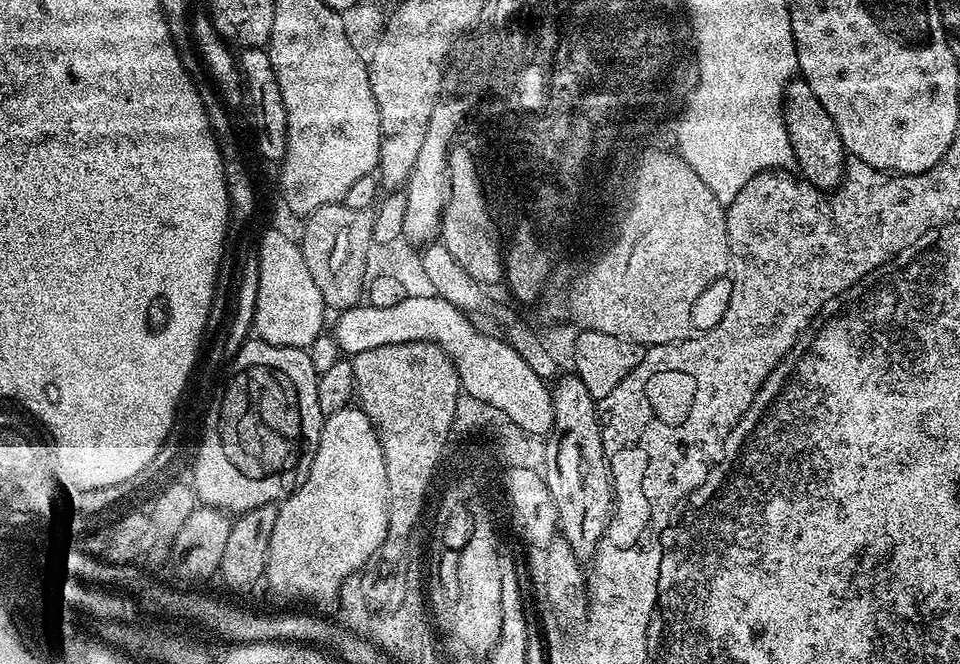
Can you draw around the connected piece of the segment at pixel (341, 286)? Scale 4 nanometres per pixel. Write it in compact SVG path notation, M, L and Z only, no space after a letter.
M341 202L322 206L303 221L304 233L298 236L302 258L306 258L310 278L314 278L318 290L322 290L322 298L329 309L350 308L361 299L369 275L368 251L374 248L372 231L375 217L372 208L350 210L350 206Z

